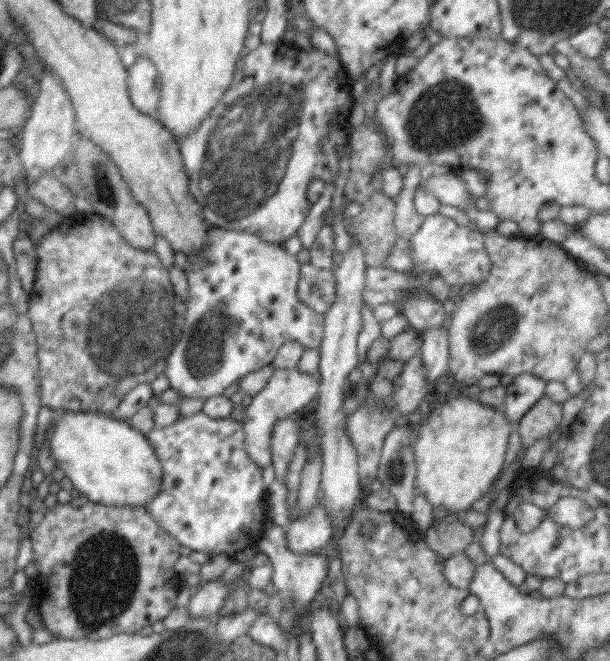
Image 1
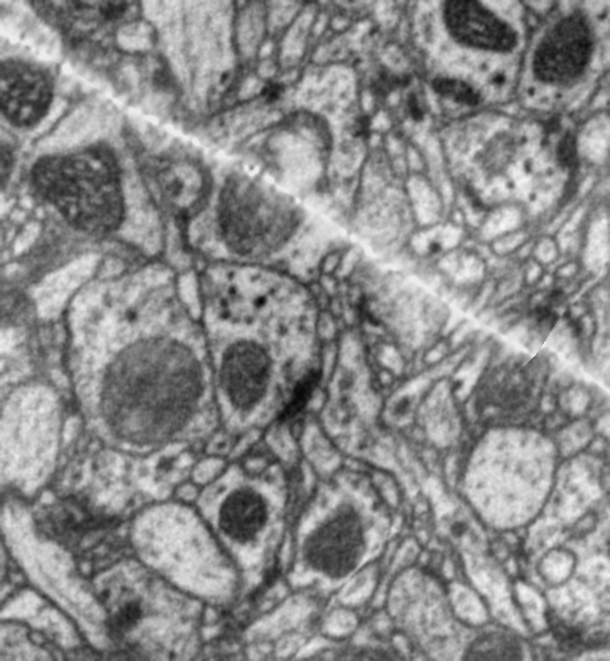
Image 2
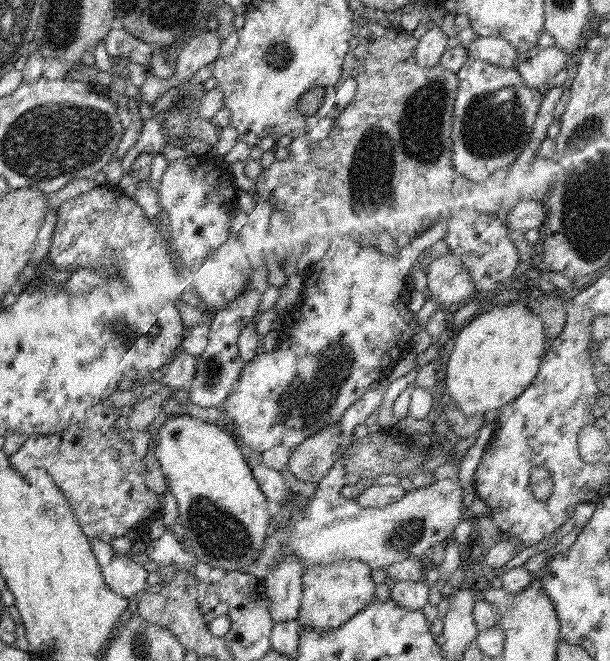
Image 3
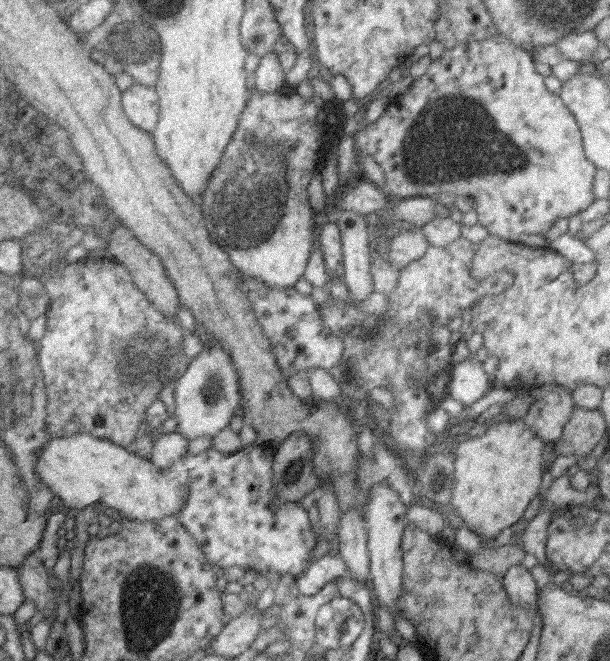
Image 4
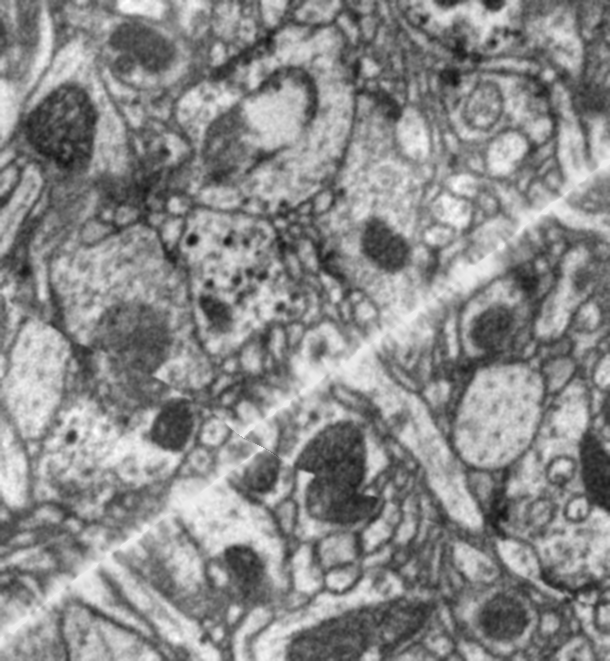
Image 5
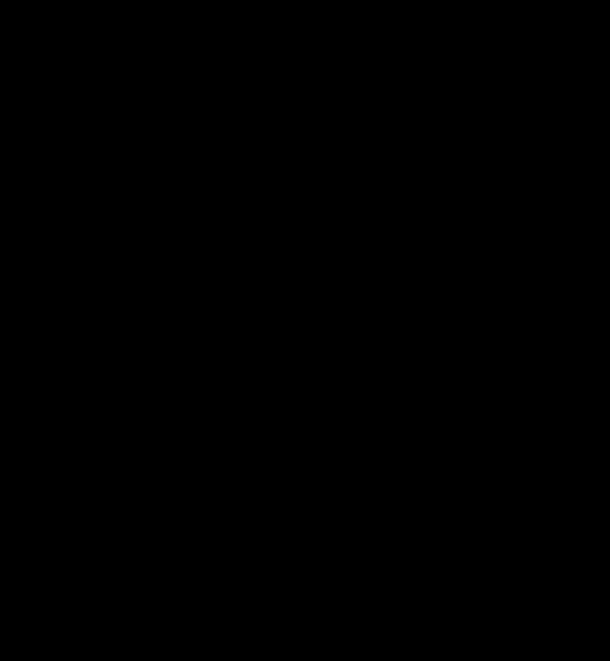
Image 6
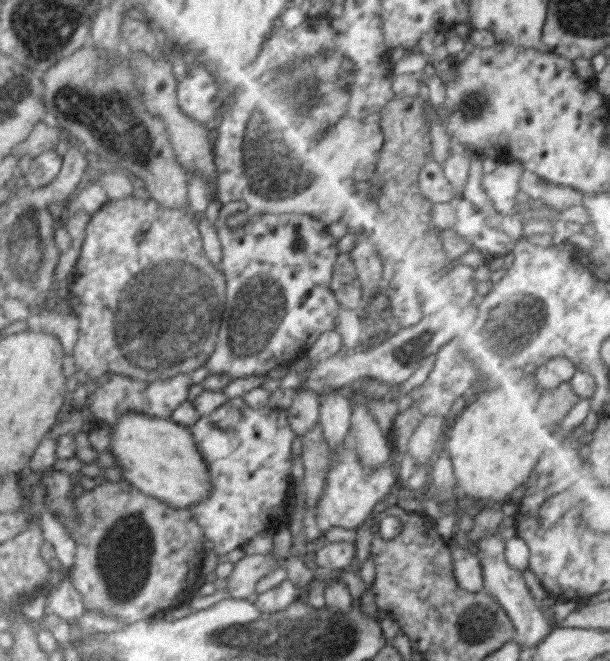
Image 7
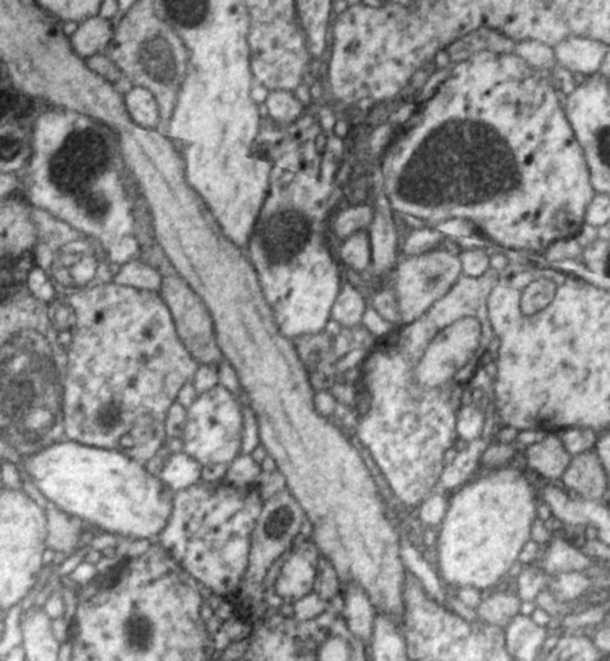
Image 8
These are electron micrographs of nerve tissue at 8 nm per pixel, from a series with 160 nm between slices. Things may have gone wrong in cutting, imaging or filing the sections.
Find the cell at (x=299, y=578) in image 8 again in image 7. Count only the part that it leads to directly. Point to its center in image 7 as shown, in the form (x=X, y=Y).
(x=248, y=452)

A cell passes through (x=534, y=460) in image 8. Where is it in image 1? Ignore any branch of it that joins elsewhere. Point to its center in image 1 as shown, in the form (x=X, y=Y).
(x=526, y=389)

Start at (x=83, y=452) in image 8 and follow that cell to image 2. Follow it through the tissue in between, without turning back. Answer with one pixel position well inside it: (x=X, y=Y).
(x=170, y=539)

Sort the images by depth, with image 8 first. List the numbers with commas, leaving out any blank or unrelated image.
8, 4, 1, 7, 2, 5, 3

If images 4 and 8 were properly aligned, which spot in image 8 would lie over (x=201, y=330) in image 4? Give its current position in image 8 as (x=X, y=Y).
(x=227, y=350)

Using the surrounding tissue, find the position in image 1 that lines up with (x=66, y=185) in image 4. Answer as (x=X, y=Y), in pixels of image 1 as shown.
(x=62, y=149)

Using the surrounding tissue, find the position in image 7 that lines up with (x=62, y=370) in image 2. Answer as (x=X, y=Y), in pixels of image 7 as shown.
(x=74, y=292)

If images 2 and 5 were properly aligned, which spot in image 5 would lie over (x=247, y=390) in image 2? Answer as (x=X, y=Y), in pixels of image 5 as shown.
(x=228, y=339)

